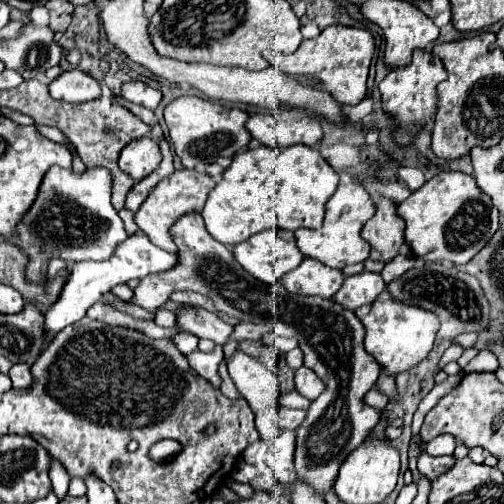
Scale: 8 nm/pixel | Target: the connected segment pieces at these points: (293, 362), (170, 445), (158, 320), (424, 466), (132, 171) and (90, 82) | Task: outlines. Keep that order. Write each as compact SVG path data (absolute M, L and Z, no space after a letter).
M299 347L294 348L285 354L285 360L289 367L298 369L303 366L303 354Z
M161 440L149 450L149 456L155 462L165 462L165 460L171 460L173 454L179 454L179 452L181 452L181 444L177 440Z
M161 309L155 314L154 322L161 327L173 327L176 325L176 315Z
M423 452L417 460L417 470L427 476L429 480L439 478L441 474L445 474L445 470L451 470L451 466L455 464L455 456L431 456L427 452Z
M149 136L129 142L119 154L121 170L127 172L133 180L141 180L147 174L151 174L159 166L159 162L161 162L159 146Z
M69 70L49 84L49 92L55 100L89 102L101 96L101 86L91 74L81 70Z

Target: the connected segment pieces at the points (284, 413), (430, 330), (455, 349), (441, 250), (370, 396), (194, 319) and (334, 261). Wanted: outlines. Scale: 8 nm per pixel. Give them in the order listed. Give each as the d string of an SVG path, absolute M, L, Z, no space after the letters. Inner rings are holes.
M281 408L281 410L279 410L279 426L297 430L297 426L301 424L301 420L305 420L305 414L307 414L305 410L289 410L289 408Z
M385 289L377 302L371 304L371 312L363 316L365 324L365 350L387 368L389 374L399 374L403 370L419 364L433 348L435 334L439 330L439 318L433 312L427 312L417 306L407 306L401 302L393 302L393 297ZM389 300L389 302L387 302ZM381 301L381 302L379 302ZM386 301L386 302L385 302Z
M451 344L447 350L445 350L445 354L443 354L443 358L441 358L441 362L439 362L439 368L443 368L447 362L451 362L451 360L457 360L459 356L463 354L463 348L461 348L461 344Z
M441 172L427 180L405 202L397 204L397 214L405 220L405 242L413 254L423 260L449 260L453 264L469 262L497 230L497 208L477 186L475 178L463 172Z
M371 388L367 394L365 394L365 404L377 408L377 410L383 410L387 406L389 398L385 394L381 394L377 388Z
M189 306L177 314L177 326L197 338L209 338L219 346L225 346L233 334L233 326L225 324L217 314L195 306Z
M357 182L339 184L325 208L327 208L325 220L323 220L323 226L319 230L309 230L309 228L295 230L295 240L297 240L299 250L309 258L315 258L315 260L323 262L325 266L339 268L339 270L347 264L367 260L371 246L369 246L369 242L365 242L361 238L361 228L373 216L375 206L373 206L369 194L365 192L365 188Z

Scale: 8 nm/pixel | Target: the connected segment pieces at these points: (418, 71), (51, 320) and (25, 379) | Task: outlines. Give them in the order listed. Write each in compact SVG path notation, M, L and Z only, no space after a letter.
M413 50L413 58L409 62L409 66L401 66L397 70L389 70L389 74L381 80L379 84L379 92L381 92L381 100L383 100L383 110L393 114L401 128L395 134L397 144L405 146L413 140L413 136L409 136L409 132L415 132L421 124L429 122L431 114L437 110L437 84L441 80L445 80L445 66L441 62L441 58L437 58L433 52L429 50Z
M137 232L137 234L131 234L125 242L121 242L121 246L117 246L117 250L113 252L113 256L109 260L71 264L69 266L69 278L67 278L59 298L44 313L45 346L49 346L49 342L53 342L53 338L55 338L55 334L59 334L65 326L75 324L77 320L81 320L85 316L87 308L91 304L99 302L101 296L105 292L109 292L113 286L125 284L131 278L143 278L145 274L155 274L155 272L169 270L175 262L177 262L175 254L169 254L169 252L161 250L159 246L153 246L153 242L149 242L149 238L145 238L145 234Z
M18 362L14 364L9 373L13 388L25 389L33 382L33 377L30 372L30 366L25 362Z

